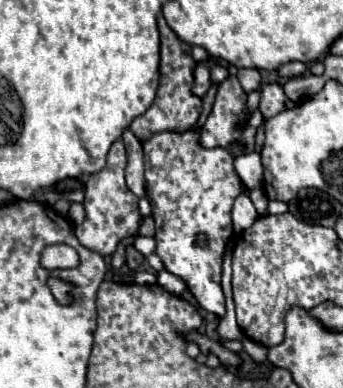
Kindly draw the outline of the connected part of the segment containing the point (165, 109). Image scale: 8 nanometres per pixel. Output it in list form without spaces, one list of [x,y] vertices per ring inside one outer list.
[[[158,16],[158,30],[160,30],[160,86],[156,92],[156,98],[152,102],[152,106],[138,118],[134,118],[134,122],[130,124],[130,130],[136,134],[138,140],[148,140],[152,134],[162,132],[162,130],[186,130],[190,126],[196,124],[198,116],[200,116],[200,108],[202,102],[200,98],[192,96],[190,92],[190,84],[192,80],[192,70],[194,70],[194,58],[190,54],[190,44],[182,42],[166,24],[164,16]]]

